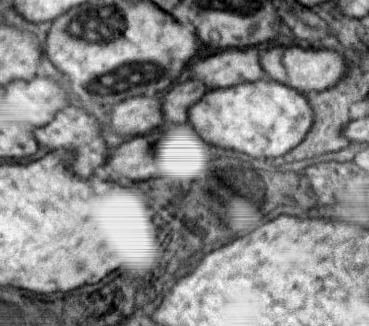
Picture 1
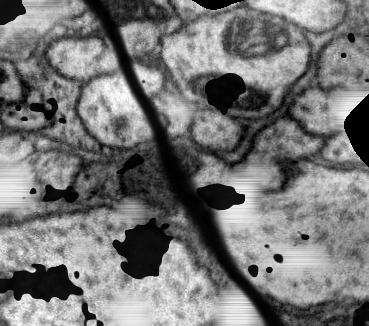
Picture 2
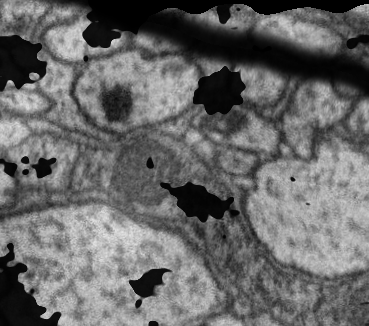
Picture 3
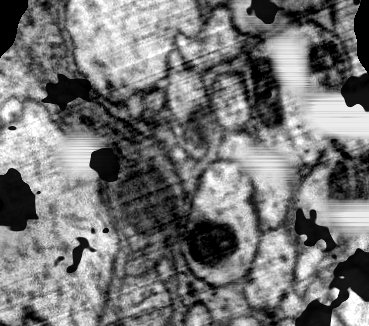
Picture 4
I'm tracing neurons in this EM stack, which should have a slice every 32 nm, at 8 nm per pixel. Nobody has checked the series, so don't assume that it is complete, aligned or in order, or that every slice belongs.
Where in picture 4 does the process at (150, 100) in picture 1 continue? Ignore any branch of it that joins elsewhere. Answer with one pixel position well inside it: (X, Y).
(231, 110)

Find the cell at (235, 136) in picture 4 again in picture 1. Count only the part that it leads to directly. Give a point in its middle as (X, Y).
(183, 97)

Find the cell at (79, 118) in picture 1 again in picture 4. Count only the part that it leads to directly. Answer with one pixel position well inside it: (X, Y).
(218, 41)

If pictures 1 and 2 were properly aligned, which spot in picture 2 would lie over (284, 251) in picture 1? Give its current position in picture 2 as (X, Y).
(99, 242)

